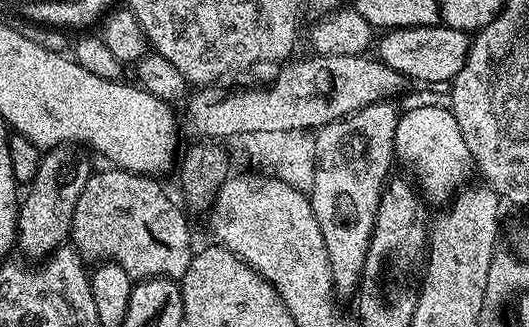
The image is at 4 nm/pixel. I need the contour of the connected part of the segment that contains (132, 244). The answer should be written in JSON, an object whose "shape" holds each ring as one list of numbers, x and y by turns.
{"shape":[[107,167,101,171,93,172,86,179,82,193,78,195,78,203,74,207,72,216,71,244,81,258,92,263,101,259,116,261,133,279,146,277,171,277,179,279,192,261,194,246,192,246,192,233,188,230,188,221,184,218,185,210,179,204,168,198,168,193,159,185,159,180,148,175,130,173,119,167]]}

